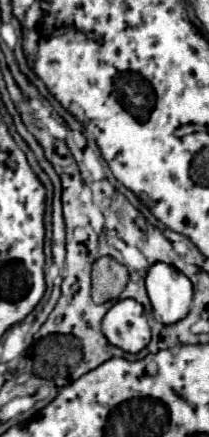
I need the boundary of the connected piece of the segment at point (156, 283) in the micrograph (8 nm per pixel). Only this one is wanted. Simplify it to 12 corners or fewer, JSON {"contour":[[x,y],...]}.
{"contour":[[155,263],[145,285],[153,313],[173,325],[187,317],[193,285]]}

